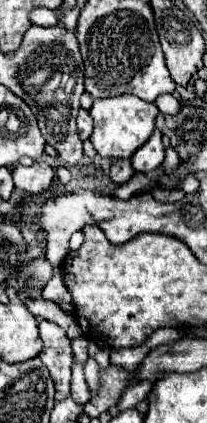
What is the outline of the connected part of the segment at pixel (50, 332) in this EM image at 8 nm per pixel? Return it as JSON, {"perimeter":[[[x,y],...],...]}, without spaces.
{"perimeter":[[[40,320],[40,338],[44,342],[44,348],[38,356],[54,378],[54,400],[60,402],[70,396],[70,374],[74,366],[72,346],[66,332],[48,320]]]}

